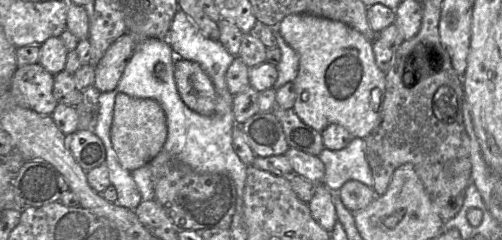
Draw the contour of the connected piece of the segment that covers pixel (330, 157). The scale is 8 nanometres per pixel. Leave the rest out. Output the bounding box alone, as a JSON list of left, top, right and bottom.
[318,137,373,192]

